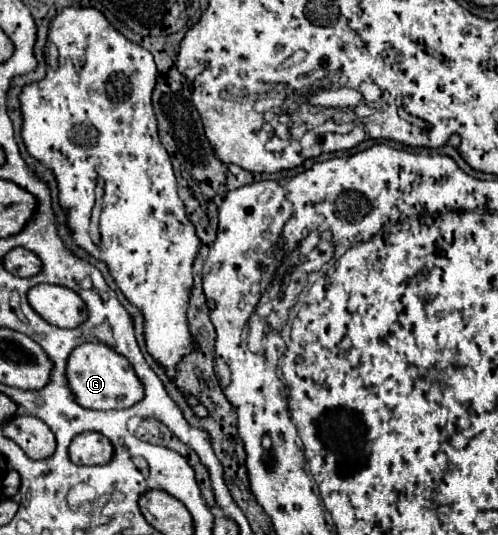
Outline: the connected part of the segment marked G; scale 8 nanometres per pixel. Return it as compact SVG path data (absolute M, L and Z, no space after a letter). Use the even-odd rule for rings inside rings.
M84 342L74 348L68 358L68 384L76 396L76 402L92 410L130 408L144 398L144 384L132 370L132 364L104 342ZM118 396L124 396L124 400L118 402Z

